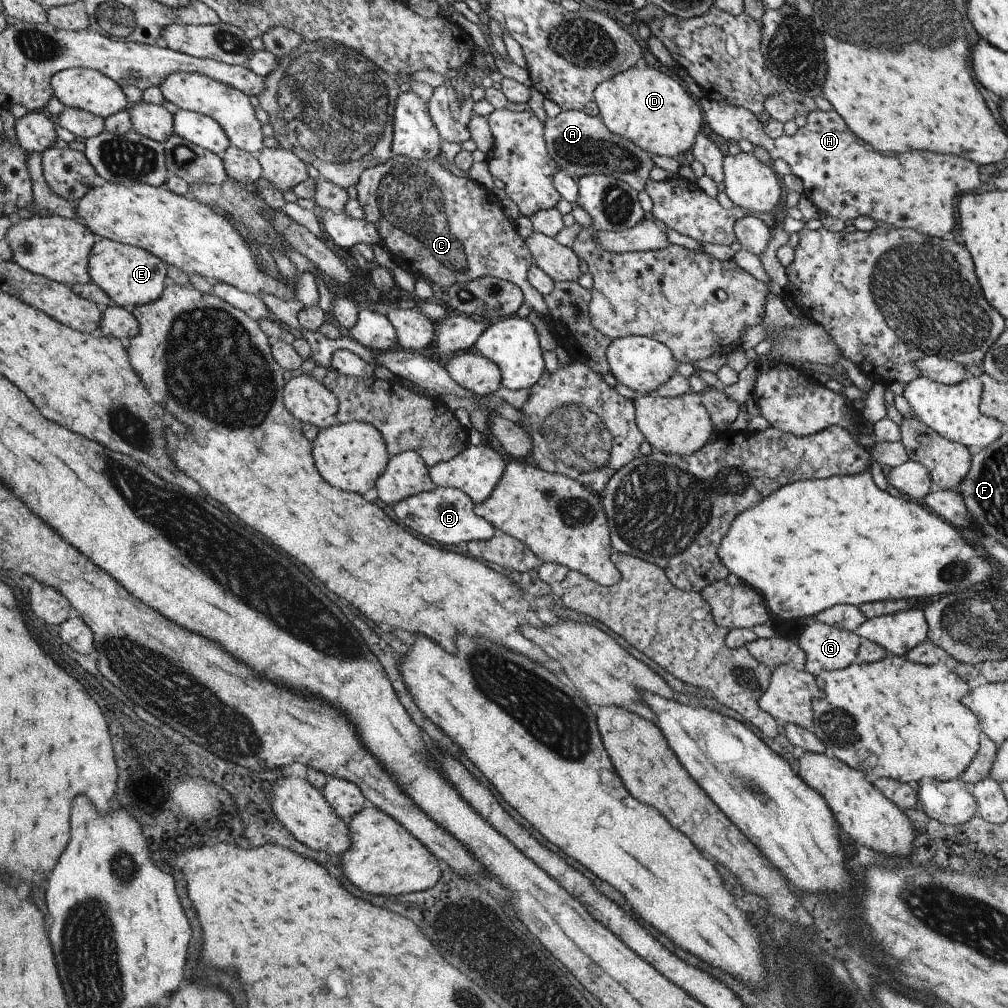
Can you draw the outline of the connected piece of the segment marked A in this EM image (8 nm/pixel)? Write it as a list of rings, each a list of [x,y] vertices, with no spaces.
[[[578,110],[562,111],[554,118],[547,117],[543,128],[546,150],[560,169],[580,177],[612,175],[638,192],[645,190],[650,172],[655,168],[652,155],[630,140],[610,132],[600,116],[589,116]]]

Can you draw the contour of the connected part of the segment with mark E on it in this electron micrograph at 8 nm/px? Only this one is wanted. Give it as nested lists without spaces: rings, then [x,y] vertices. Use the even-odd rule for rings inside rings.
[[[103,239],[94,244],[90,254],[89,275],[91,281],[102,288],[115,305],[137,308],[158,301],[158,298],[162,297],[162,290],[165,290],[166,264],[141,247]]]

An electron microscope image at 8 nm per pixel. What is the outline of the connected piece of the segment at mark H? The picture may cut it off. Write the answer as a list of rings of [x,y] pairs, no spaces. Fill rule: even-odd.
[[[703,96],[697,98],[703,112],[705,122],[719,136],[736,143],[746,139],[754,146],[760,146],[774,159],[782,159],[790,165],[792,175],[800,178],[804,185],[803,196],[814,203],[822,216],[832,216],[844,223],[856,220],[859,216],[868,216],[876,224],[888,227],[910,228],[928,237],[943,238],[956,226],[956,202],[958,197],[976,190],[980,185],[979,166],[970,160],[956,155],[934,153],[926,150],[910,150],[901,154],[880,153],[871,149],[854,132],[846,122],[834,111],[822,112],[819,109],[807,115],[807,124],[798,128],[794,136],[780,136],[772,140],[764,132],[765,125],[758,122],[754,114],[746,108],[728,106],[708,100]]]

